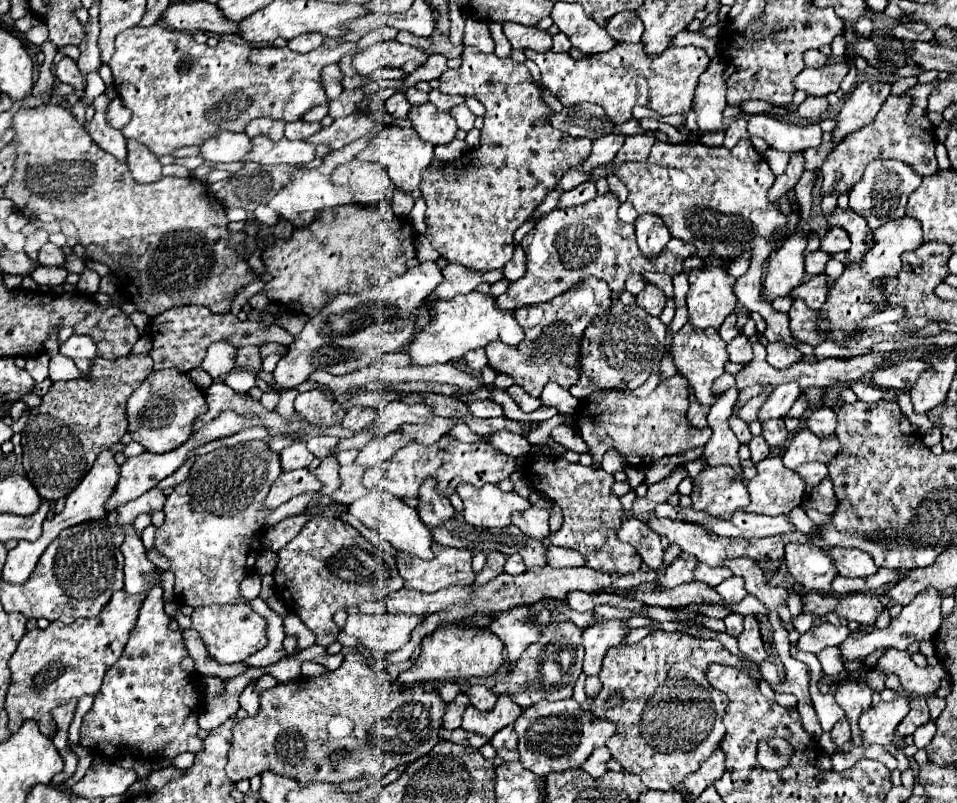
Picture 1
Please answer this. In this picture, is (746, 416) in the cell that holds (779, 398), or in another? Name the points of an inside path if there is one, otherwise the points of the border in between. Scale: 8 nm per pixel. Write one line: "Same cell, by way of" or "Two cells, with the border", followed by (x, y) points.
Two cells, with the border (757, 419), (759, 408), (763, 405), (763, 402), (765, 402), (766, 397), (774, 390), (774, 386)

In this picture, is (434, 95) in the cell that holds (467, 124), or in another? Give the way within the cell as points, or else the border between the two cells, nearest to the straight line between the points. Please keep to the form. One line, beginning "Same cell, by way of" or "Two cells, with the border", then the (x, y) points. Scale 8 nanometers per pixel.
Two cells, with the border (450, 112), (451, 108), (454, 108), (459, 104), (465, 103)

